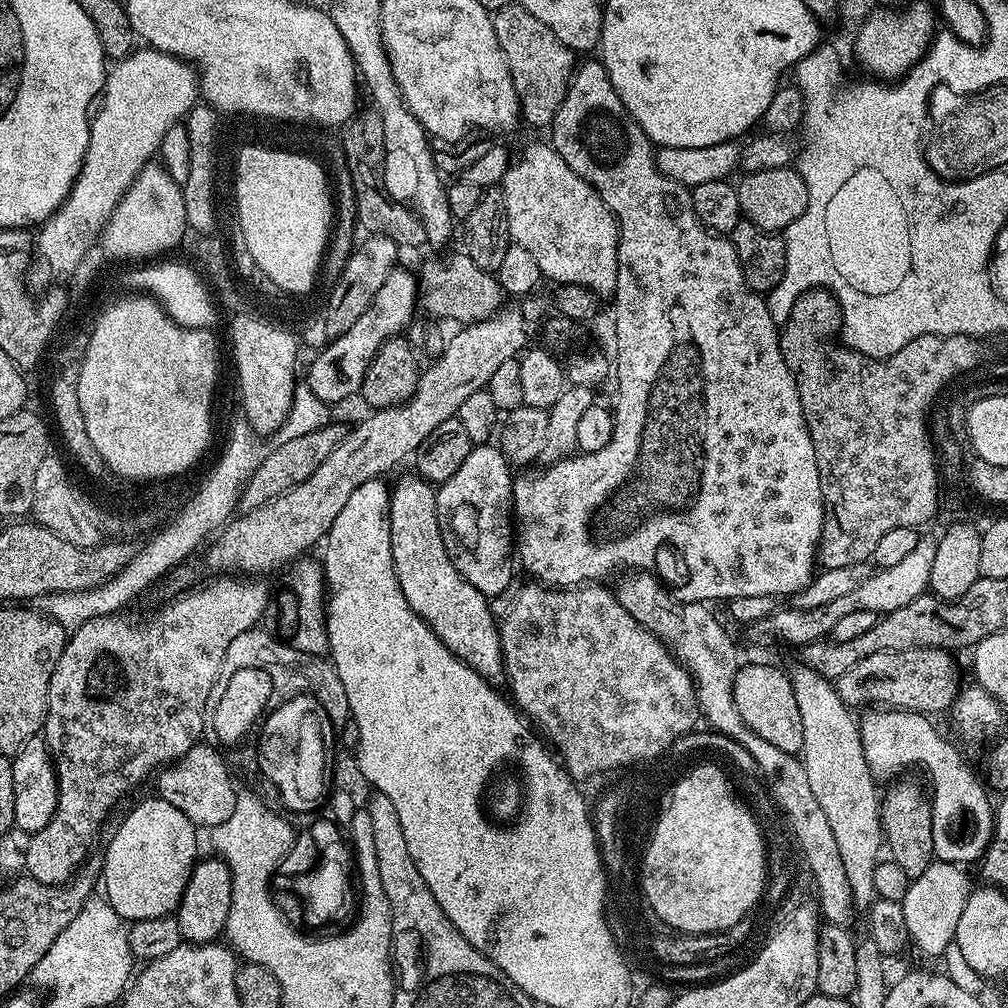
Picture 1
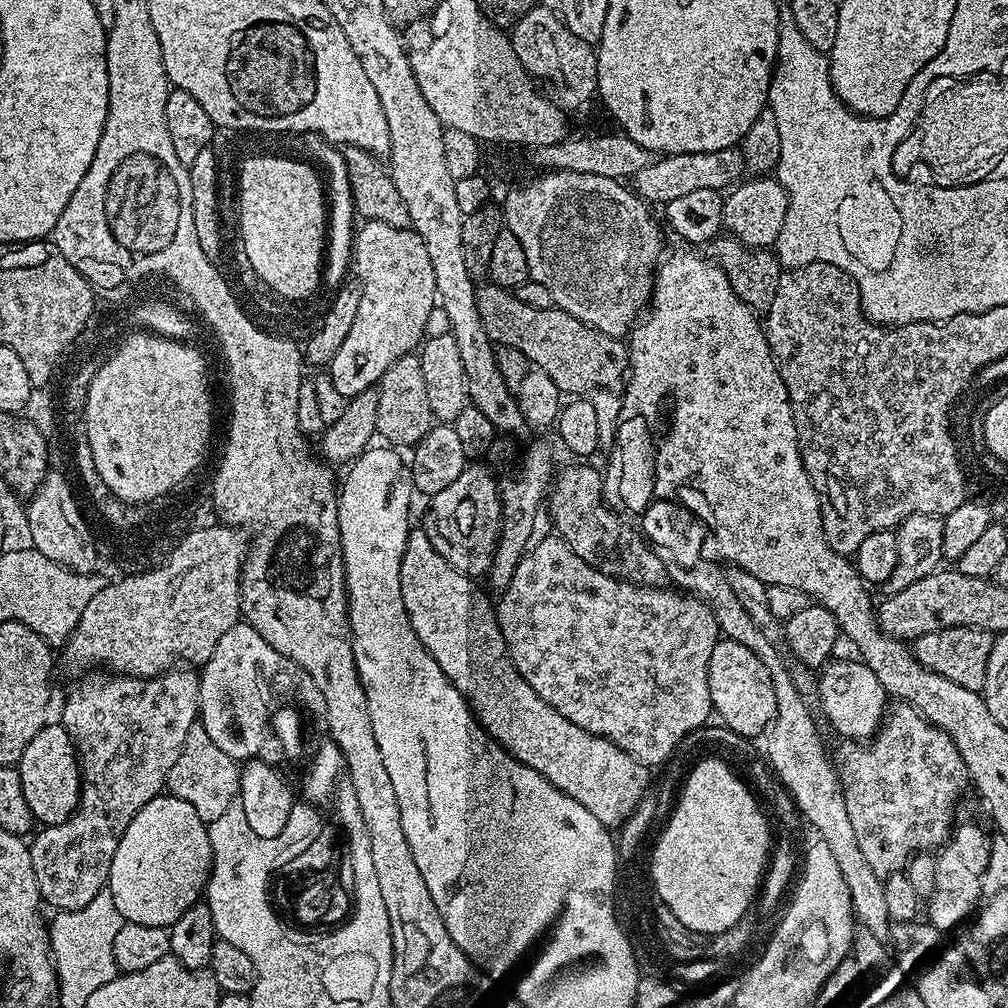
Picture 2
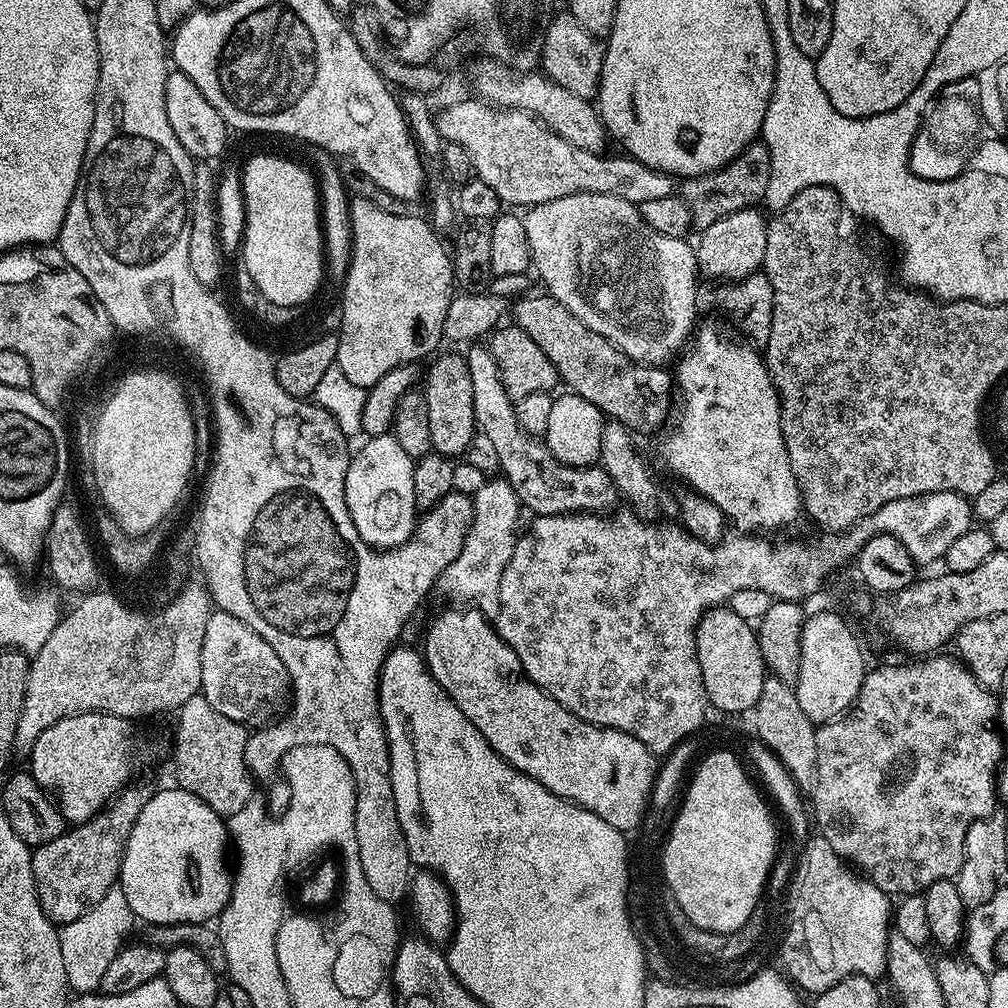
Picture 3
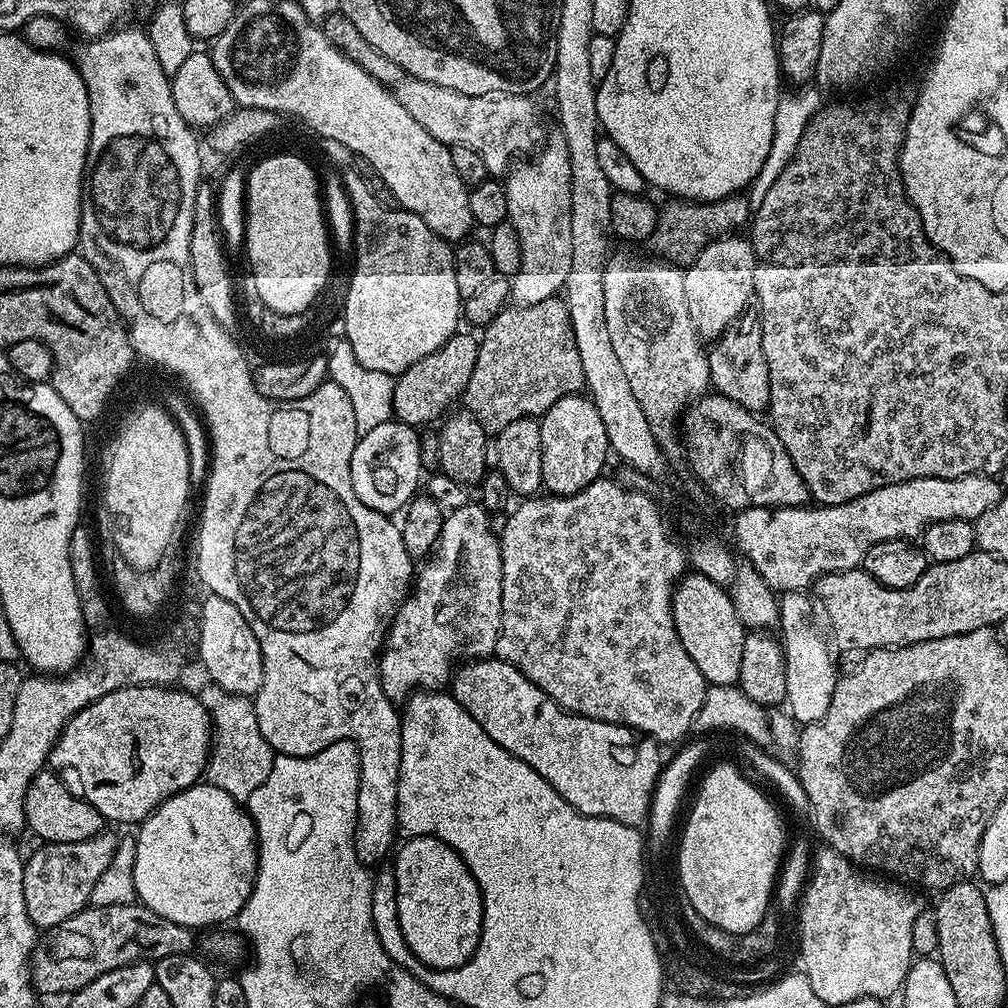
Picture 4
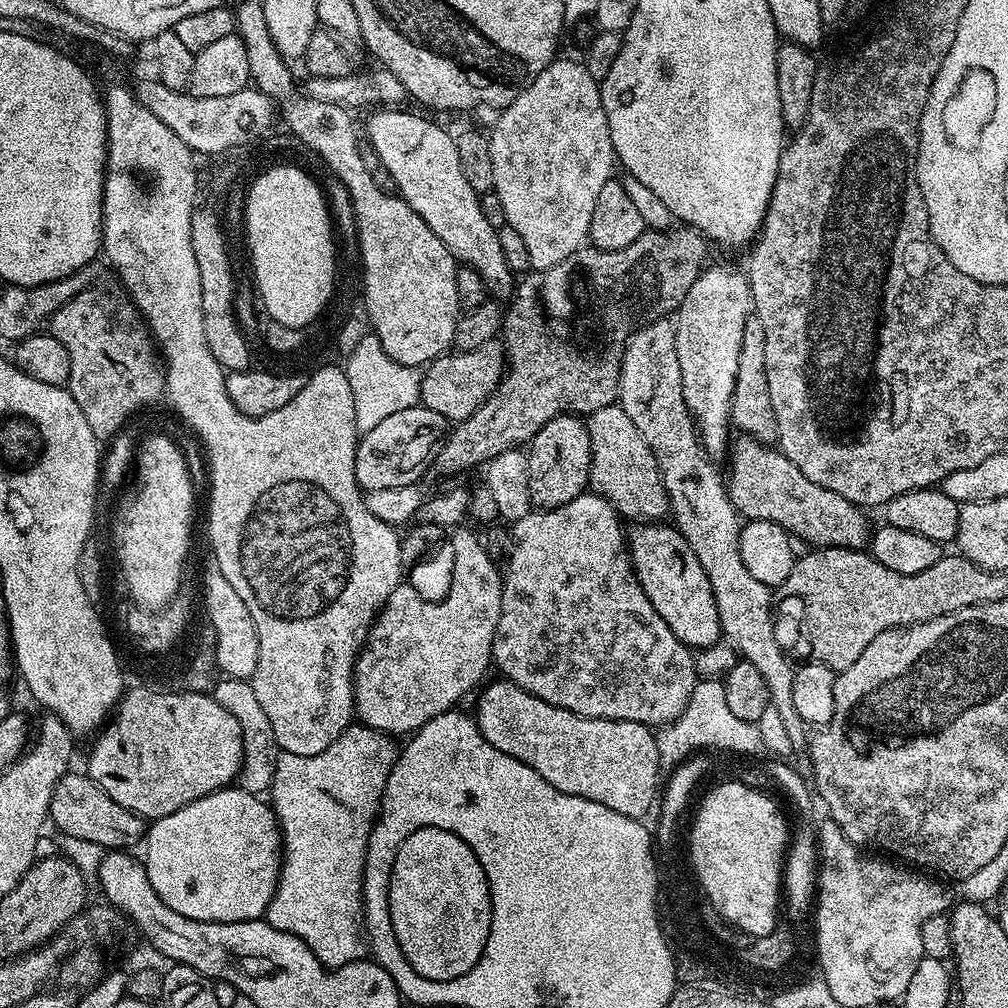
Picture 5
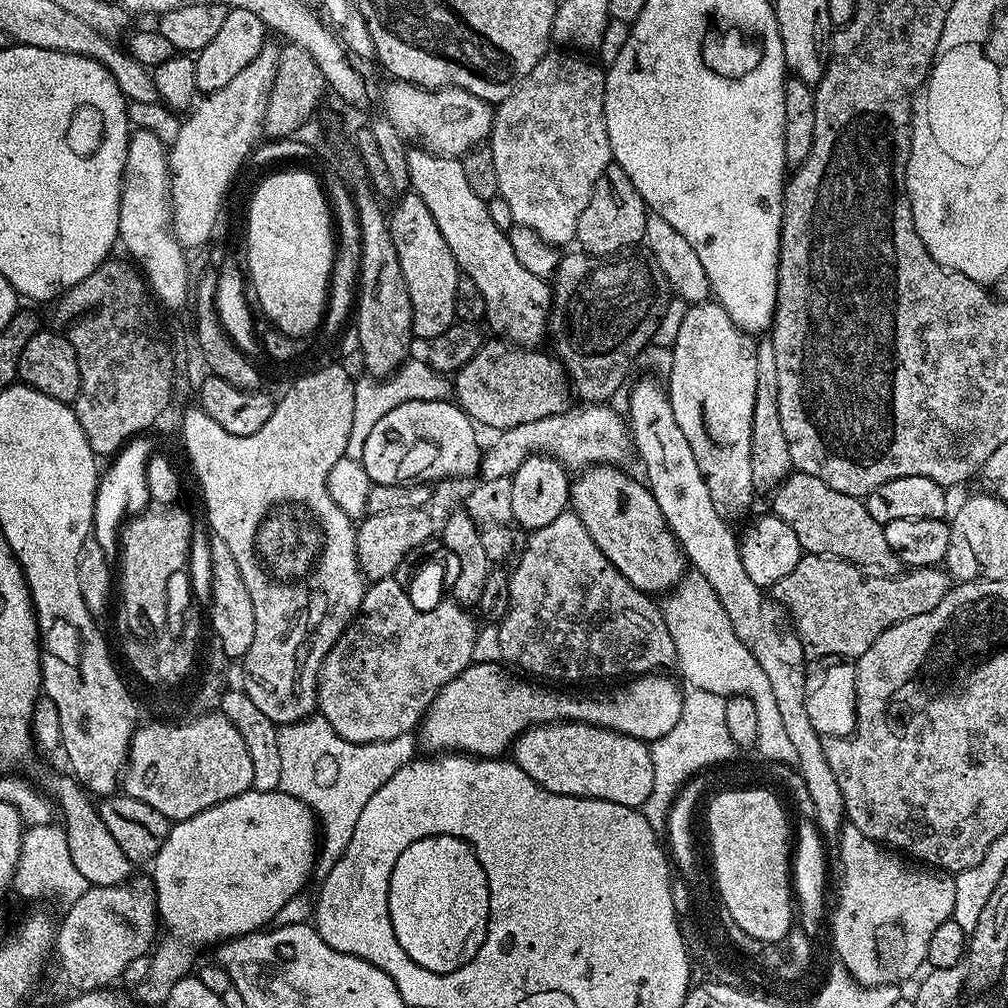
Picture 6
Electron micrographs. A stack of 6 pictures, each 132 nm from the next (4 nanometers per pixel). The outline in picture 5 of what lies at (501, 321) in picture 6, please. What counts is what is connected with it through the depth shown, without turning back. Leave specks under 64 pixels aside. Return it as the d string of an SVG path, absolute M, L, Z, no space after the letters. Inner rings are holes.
M376 110L368 120L367 143L378 154L382 166L394 178L396 192L442 238L442 242L461 265L478 270L488 284L493 297L507 297L514 284L513 273L506 266L502 255L502 242L497 228L486 222L482 214L480 196L462 175L458 162L458 146L453 133L448 133L440 124L400 110Z

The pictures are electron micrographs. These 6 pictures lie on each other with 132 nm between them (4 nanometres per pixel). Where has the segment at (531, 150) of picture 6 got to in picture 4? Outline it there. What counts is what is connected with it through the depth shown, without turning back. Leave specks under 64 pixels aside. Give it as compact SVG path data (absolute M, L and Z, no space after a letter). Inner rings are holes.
M543 147L534 157L523 161L516 170L511 169L504 185L507 190L508 222L518 231L522 245L522 265L518 274L511 277L511 299L515 305L537 305L538 302L553 299L562 289L569 276L571 255L570 223L570 164L569 154L564 148Z

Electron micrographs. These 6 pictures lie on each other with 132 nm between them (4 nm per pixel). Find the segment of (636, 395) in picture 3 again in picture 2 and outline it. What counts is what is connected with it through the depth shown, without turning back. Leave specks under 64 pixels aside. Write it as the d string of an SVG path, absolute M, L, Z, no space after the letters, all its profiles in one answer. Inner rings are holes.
M491 282L477 287L476 301L482 326L486 326L493 345L505 344L522 350L529 365L554 378L554 386L558 386L560 393L591 394L596 389L615 389L616 383L625 379L628 349L623 339L602 334L558 307L538 310L538 306L526 306L509 289Z

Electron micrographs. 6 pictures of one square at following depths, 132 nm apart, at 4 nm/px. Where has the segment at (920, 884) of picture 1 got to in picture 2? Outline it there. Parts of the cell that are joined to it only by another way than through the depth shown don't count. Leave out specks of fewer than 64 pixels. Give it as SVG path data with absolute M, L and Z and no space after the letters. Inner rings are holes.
M963 822L955 825L948 843L939 849L936 856L936 892L926 900L927 923L948 934L951 928L958 927L968 915L969 919L977 911L991 849L989 833L984 833L978 825Z

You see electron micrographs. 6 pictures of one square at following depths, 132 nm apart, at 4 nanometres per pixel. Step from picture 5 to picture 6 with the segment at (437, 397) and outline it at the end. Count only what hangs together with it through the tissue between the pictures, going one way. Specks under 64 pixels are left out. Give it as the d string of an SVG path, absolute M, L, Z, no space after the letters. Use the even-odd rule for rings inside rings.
M503 338L481 343L478 354L454 373L454 400L477 425L503 430L567 412L574 400L567 371L555 355Z

